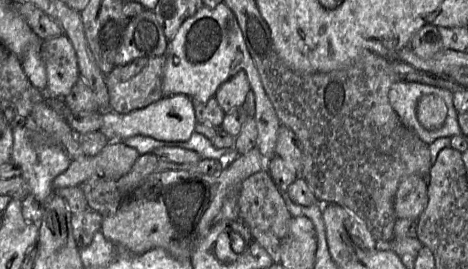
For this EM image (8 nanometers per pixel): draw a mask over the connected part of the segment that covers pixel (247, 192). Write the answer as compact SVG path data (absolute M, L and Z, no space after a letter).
M266 169L241 182L238 198L239 219L247 227L270 232L280 241L286 237L293 217Z

